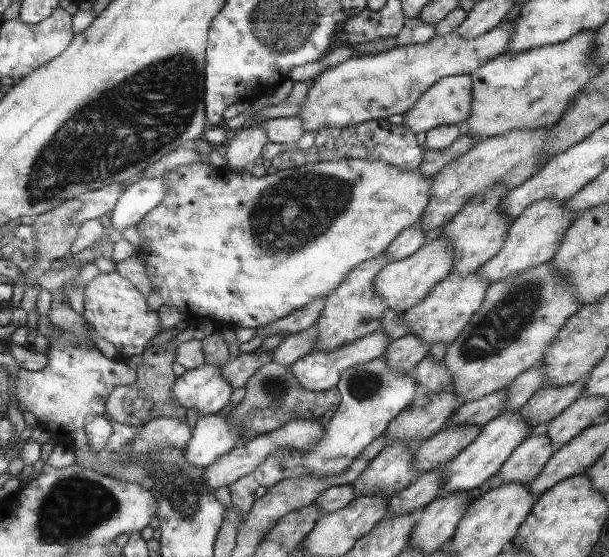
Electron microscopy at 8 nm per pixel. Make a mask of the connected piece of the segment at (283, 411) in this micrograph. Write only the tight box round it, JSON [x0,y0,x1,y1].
[228,361,342,444]

